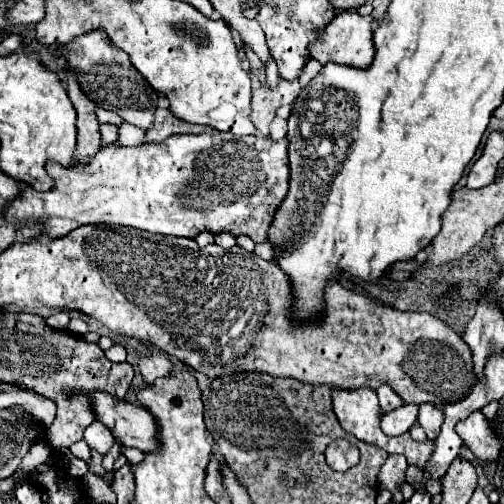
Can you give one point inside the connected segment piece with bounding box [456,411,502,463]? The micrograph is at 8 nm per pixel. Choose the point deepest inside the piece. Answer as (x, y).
(476, 433)

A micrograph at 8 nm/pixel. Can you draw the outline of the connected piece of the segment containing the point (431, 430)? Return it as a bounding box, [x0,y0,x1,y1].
[418,405,444,439]

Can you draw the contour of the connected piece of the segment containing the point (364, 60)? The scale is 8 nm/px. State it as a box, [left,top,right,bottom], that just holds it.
[308,11,374,67]

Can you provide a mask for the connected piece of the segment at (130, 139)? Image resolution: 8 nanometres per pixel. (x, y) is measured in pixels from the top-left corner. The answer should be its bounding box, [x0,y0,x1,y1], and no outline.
[114,123,144,147]

